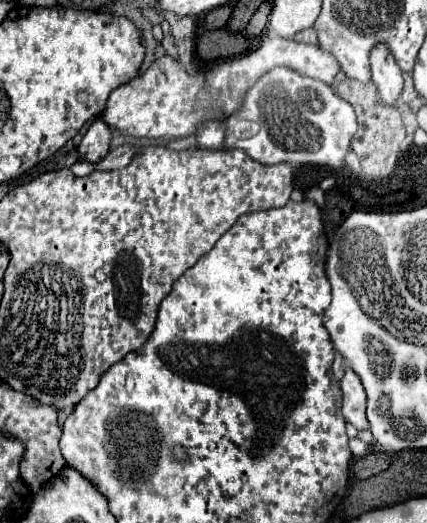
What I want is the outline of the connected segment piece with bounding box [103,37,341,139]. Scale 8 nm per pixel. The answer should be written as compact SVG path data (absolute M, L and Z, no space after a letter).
M267 37L257 51L197 75L185 73L183 65L177 59L161 57L143 75L117 87L109 95L105 111L103 111L103 121L109 127L119 129L121 133L129 137L137 137L137 139L143 139L143 137L175 139L175 137L193 135L197 129L197 123L207 119L221 121L221 119L227 119L231 113L235 113L247 89L257 81L257 77L261 77L261 73L277 65L291 67L307 77L321 79L327 85L335 83L335 77L341 69L337 59L331 53L323 51L319 45L297 43L293 39L283 39L283 37Z

